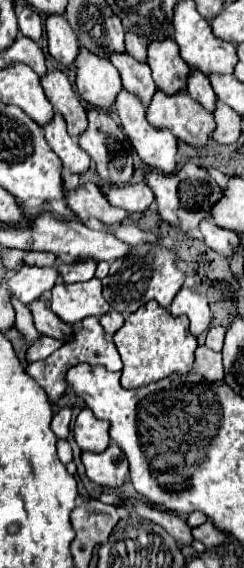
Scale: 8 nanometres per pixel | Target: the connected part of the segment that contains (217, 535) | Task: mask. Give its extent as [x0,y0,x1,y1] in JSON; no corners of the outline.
[192,521,226,549]

